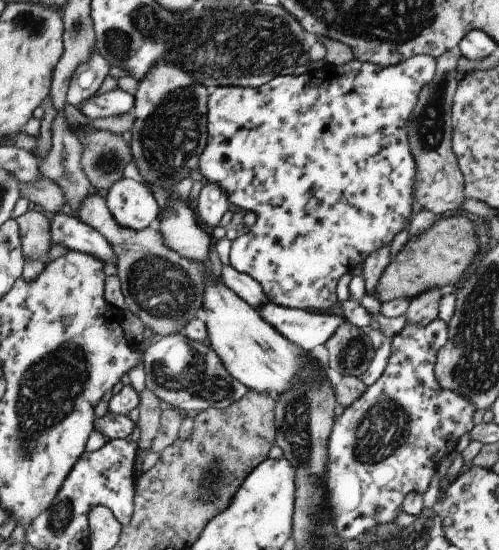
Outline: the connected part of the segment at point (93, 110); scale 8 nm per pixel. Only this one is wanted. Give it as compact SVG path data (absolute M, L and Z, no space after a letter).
M117 88L87 98L80 105L79 110L90 120L96 120L123 115L134 108L135 102L133 94Z

